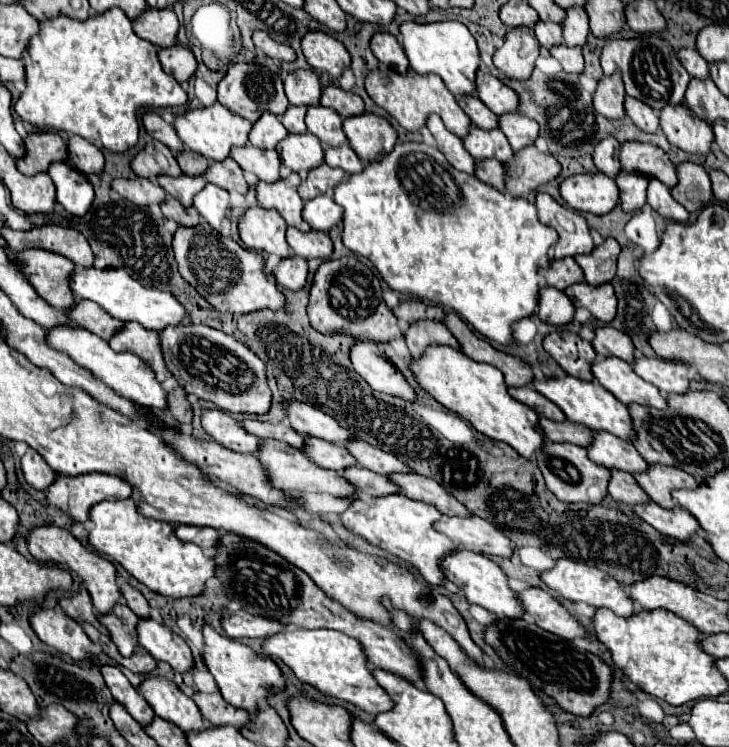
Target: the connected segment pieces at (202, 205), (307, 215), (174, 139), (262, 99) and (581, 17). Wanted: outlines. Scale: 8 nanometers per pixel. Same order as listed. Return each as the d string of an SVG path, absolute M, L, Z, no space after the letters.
M208 183L200 193L194 195L194 207L214 229L220 231L220 223L228 211L228 193L218 189L218 185Z
M318 195L310 201L304 201L302 217L316 231L330 231L338 221L342 221L342 209L332 197Z
M144 113L142 115L142 123L144 123L146 133L152 135L154 139L158 139L160 143L164 143L172 153L182 151L182 141L174 133L174 127L168 125L160 115L156 115L156 113Z
M256 53L252 61L242 61L242 63L232 63L224 75L224 79L218 83L218 103L234 111L236 115L256 121L262 111L270 111L274 115L282 115L288 109L288 99L284 95L282 87L282 77L278 71L278 63L264 53Z
M570 7L566 9L566 19L562 21L562 35L564 43L570 47L582 47L586 43L590 29L588 29L588 17L582 7Z

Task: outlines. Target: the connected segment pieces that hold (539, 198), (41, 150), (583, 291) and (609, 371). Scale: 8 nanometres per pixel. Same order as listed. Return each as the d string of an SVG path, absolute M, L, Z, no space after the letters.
M536 193L536 213L544 225L556 229L558 239L554 243L554 257L574 257L580 253L590 253L594 249L592 237L588 233L588 223L576 211L562 207L548 193Z
M30 133L24 139L26 153L24 157L16 159L16 167L24 175L44 173L50 163L54 161L66 161L68 151L66 143L58 133Z
M574 283L564 291L574 307L586 307L596 319L610 323L616 313L616 297L610 283L604 285L588 285L588 283Z
M618 357L596 359L592 363L592 375L594 375L594 379L598 379L598 383L604 389L608 389L624 405L640 403L640 405L656 407L656 409L666 407L662 393L654 385L650 385L642 377L638 377L632 371L632 367Z

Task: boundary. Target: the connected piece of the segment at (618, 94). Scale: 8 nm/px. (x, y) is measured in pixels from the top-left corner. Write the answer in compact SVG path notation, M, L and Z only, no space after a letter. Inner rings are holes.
M614 73L614 75L604 75L598 81L596 93L592 97L594 109L598 109L598 113L602 113L608 119L622 119L624 113L624 85L622 85L622 75Z

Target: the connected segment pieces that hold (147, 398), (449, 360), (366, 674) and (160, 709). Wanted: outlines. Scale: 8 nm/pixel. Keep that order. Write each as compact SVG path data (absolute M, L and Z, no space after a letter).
M56 327L48 331L48 343L58 351L68 353L84 369L90 369L98 379L110 385L116 393L122 393L124 397L130 397L132 401L138 401L140 405L150 407L150 409L168 409L166 393L162 385L156 381L154 371L134 353L112 351L108 341L100 339L94 333L88 333L86 329L72 329L72 327Z
M432 343L418 359L412 359L408 369L430 397L434 397L452 413L458 413L460 417L470 421L470 425L478 433L494 441L508 443L522 457L528 459L538 447L542 447L544 437L538 429L538 415L534 413L534 409L522 405L520 401L514 401L508 395L504 377L496 367L490 367L488 363L476 363L454 347Z
M330 629L284 631L280 635L264 639L264 651L270 657L282 659L286 665L290 665L290 669L300 681L314 685L326 697L336 697L336 699L354 703L356 707L372 715L390 711L394 707L394 701L374 679L362 643L358 643L358 639L346 633L330 631Z
M148 677L140 683L142 697L150 703L154 713L166 721L172 721L182 731L204 729L206 721L200 715L200 709L190 697L186 697L172 679L166 677Z

